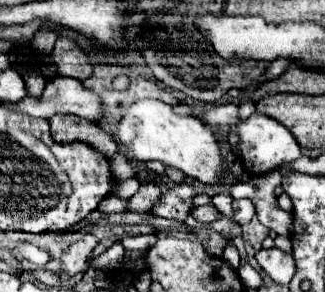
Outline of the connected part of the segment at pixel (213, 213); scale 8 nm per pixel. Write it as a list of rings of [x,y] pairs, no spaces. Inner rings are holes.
[[[208,203],[204,207],[194,207],[192,209],[192,217],[202,221],[202,223],[212,223],[212,221],[218,221],[222,217],[222,213],[212,203]]]

